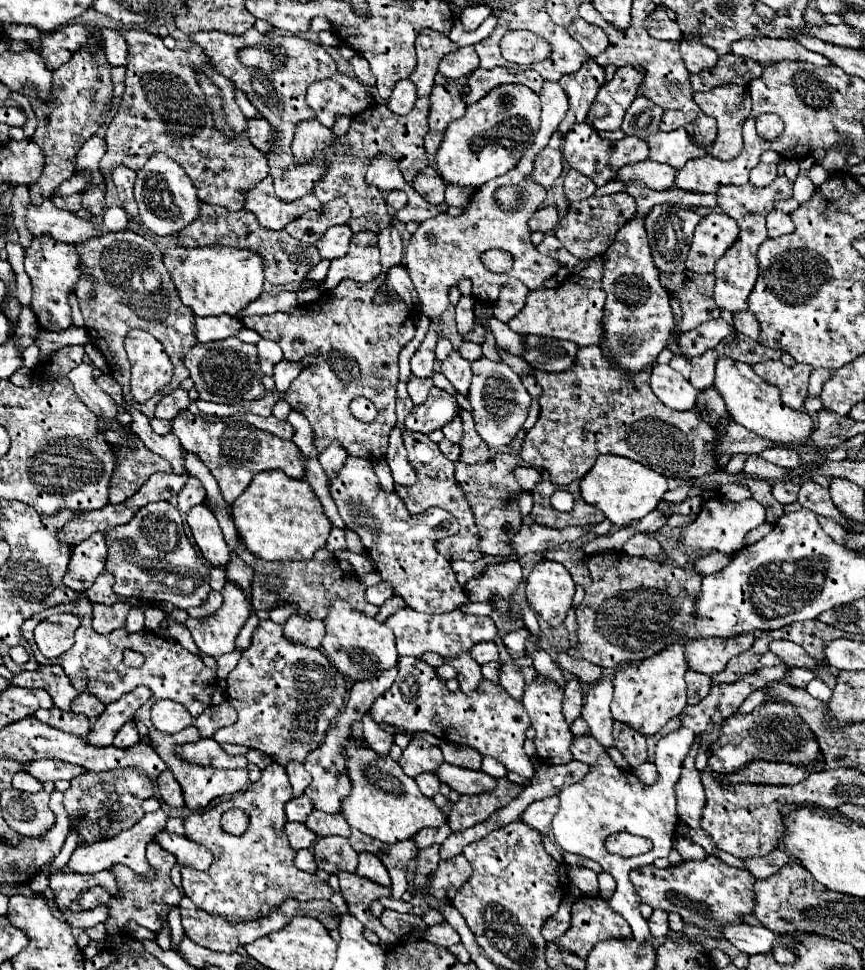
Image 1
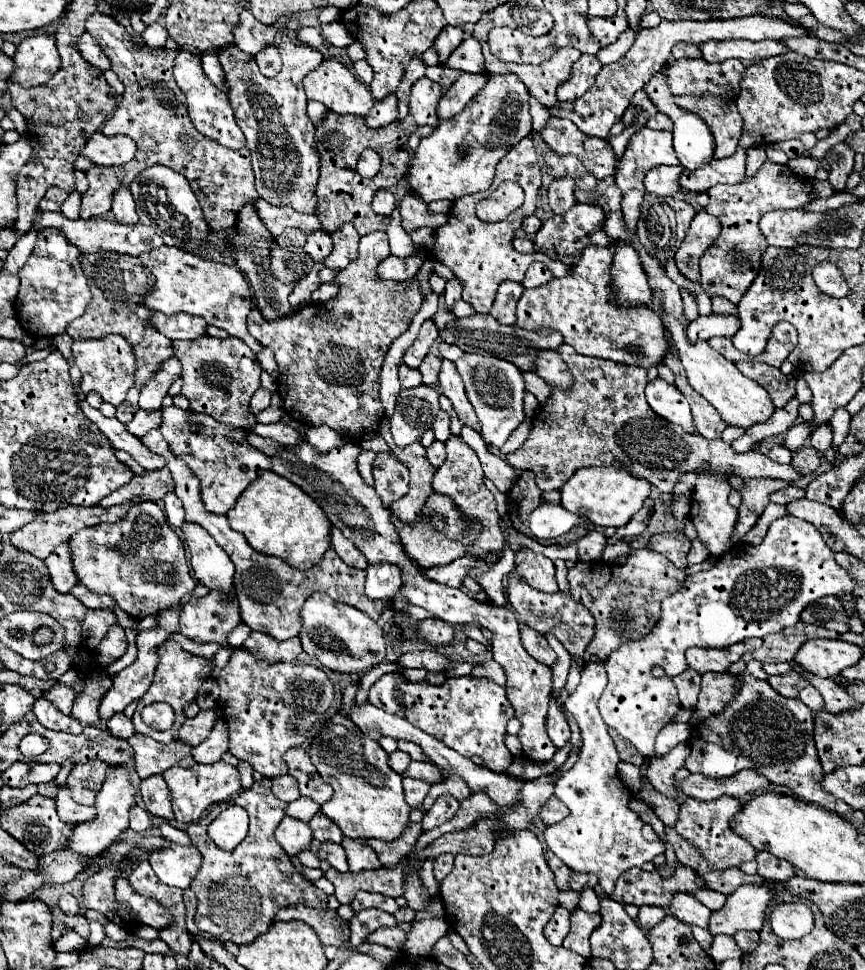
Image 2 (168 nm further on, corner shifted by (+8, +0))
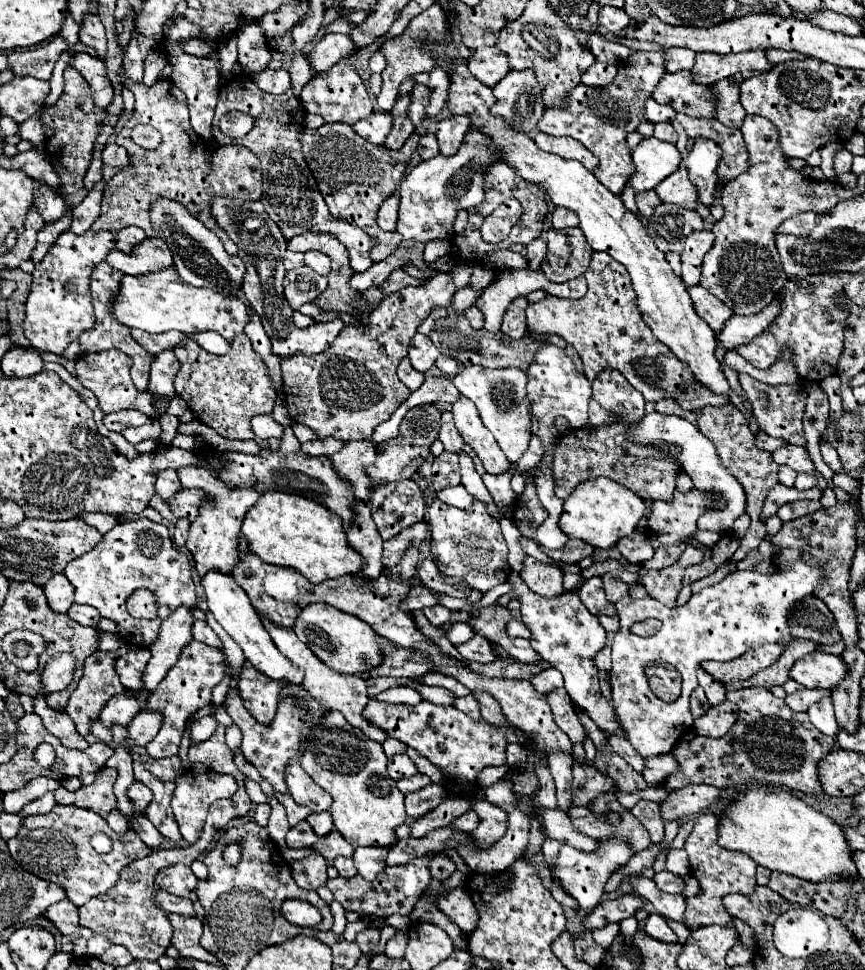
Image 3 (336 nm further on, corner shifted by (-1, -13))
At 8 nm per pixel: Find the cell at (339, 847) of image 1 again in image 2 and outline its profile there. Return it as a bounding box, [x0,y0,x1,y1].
[317,841,347,871]

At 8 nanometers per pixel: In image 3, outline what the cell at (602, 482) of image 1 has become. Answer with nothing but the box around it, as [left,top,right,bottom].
[558,478,646,548]

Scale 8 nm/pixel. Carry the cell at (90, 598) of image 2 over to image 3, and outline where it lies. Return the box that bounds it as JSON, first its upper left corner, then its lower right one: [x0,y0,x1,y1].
[66,604,100,628]

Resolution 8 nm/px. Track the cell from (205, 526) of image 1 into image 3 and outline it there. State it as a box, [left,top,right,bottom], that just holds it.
[202,570,304,684]

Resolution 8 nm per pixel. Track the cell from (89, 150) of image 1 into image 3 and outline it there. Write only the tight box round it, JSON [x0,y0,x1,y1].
[102,142,130,170]

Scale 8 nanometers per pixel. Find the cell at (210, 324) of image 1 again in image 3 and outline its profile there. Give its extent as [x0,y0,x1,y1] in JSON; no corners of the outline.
[132,330,186,354]

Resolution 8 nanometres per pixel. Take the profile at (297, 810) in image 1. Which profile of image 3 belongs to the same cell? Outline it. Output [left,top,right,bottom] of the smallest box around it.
[306,812,334,836]

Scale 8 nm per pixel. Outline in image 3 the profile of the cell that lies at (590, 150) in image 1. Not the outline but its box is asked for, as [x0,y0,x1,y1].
[534,132,598,170]

